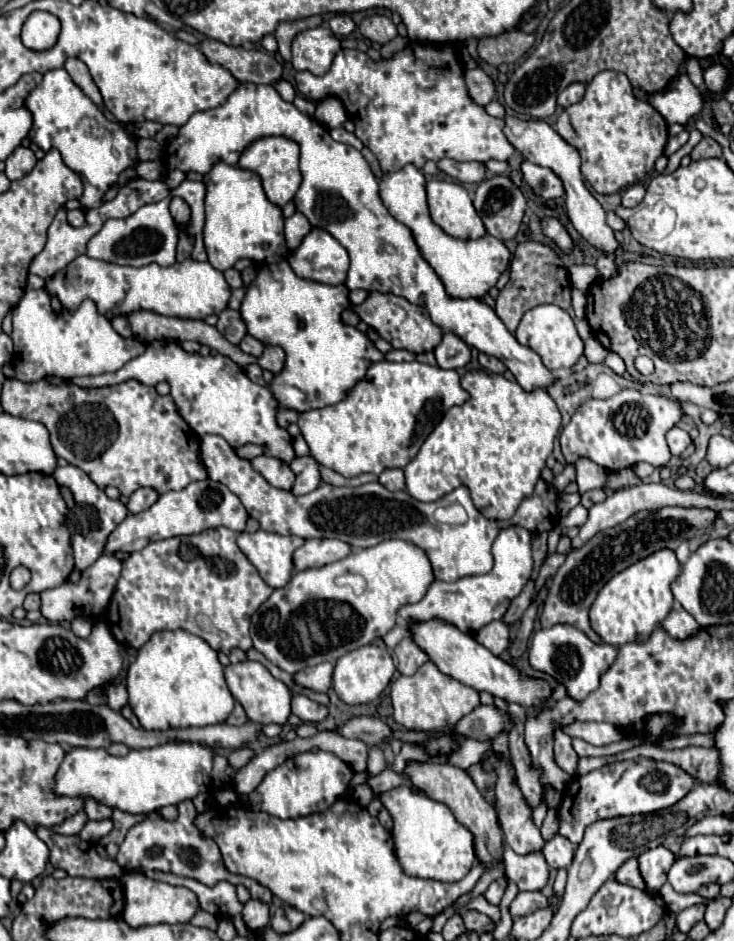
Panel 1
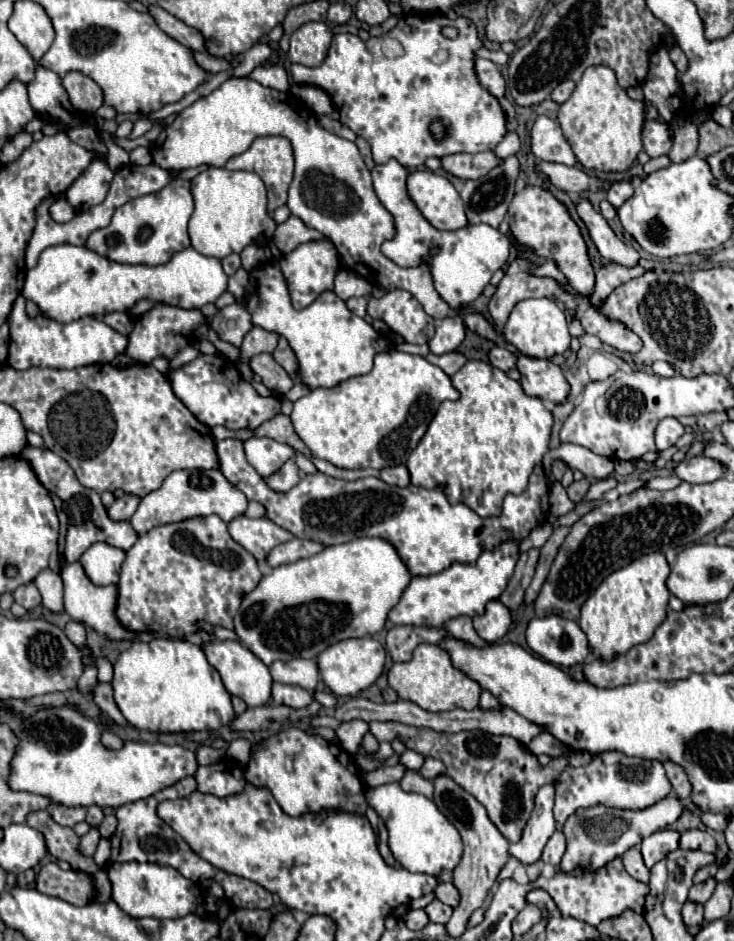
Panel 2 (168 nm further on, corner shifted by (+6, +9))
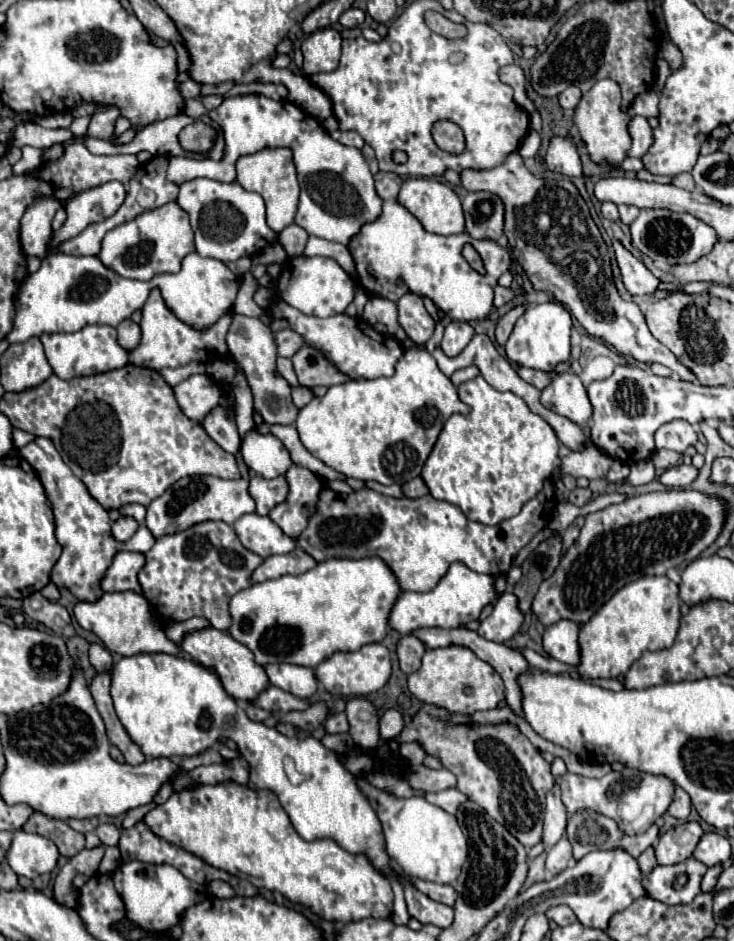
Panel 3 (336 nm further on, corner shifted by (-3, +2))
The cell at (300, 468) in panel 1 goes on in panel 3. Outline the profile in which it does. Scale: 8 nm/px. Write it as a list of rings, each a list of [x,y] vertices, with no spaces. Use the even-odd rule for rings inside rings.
[[[251,474],[249,478],[249,496],[255,500],[257,514],[265,516],[273,506],[281,504],[287,498],[287,480],[283,476],[267,480],[257,474]]]

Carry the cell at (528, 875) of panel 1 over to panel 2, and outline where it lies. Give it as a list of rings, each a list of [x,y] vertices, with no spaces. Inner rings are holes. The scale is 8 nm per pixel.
[[[544,785],[538,789],[534,800],[532,817],[528,819],[522,839],[508,847],[508,853],[516,857],[522,865],[532,865],[540,859],[540,853],[548,837],[556,831],[556,821],[552,817],[554,805],[554,785]]]

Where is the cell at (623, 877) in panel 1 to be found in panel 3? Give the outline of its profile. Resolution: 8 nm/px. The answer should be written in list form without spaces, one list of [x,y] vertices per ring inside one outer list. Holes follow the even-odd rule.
[[[647,848],[639,858],[637,858],[637,862],[639,862],[639,868],[641,868],[641,872],[643,874],[649,874],[655,866],[657,866],[657,860],[655,860],[655,850],[653,848]]]

